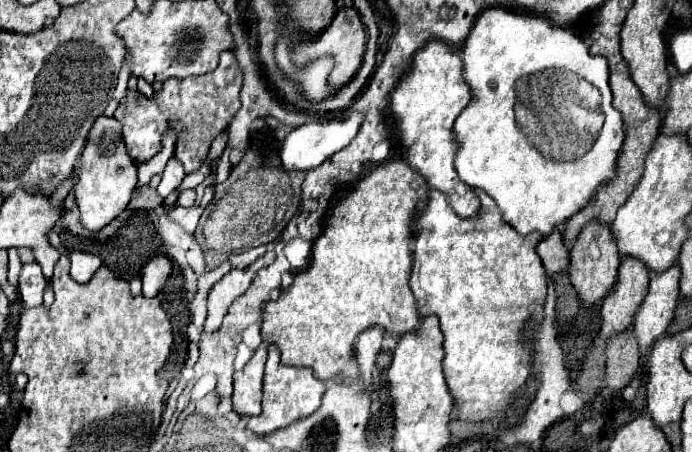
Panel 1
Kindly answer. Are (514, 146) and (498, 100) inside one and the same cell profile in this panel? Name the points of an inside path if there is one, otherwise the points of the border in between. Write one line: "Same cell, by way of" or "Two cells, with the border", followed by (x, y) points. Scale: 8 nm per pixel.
Same cell, by way of (482, 134), (490, 115)

